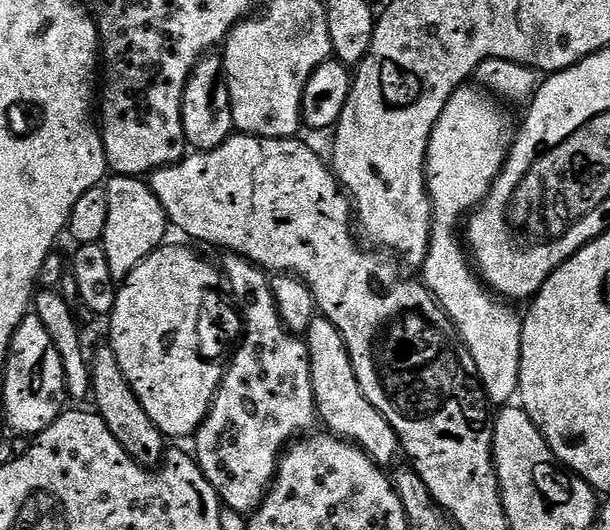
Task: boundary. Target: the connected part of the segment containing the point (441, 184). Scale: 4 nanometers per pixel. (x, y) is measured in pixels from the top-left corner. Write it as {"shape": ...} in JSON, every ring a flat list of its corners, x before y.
{"shape":[[468,88,457,89,455,95,448,100,434,127,432,138,428,140,426,180,428,197,432,200,432,238,428,244,428,258,422,266,422,280,439,301,440,306,448,312,448,318,456,325,464,346,474,359,475,374,484,386,484,393,488,396,489,402,493,406,504,407,511,402,508,401,511,397,513,400,517,396,520,388,520,352,524,322,521,314,516,314,512,310,515,308,507,300,493,295,478,276,477,270,470,264,469,254,461,238,460,241,456,238,456,228,459,225,461,228,466,215,471,214,476,206,483,203,488,192,492,190,492,182,504,170,504,161,514,140,514,129,508,126,507,119,500,114,501,106,487,92,479,88]]}

